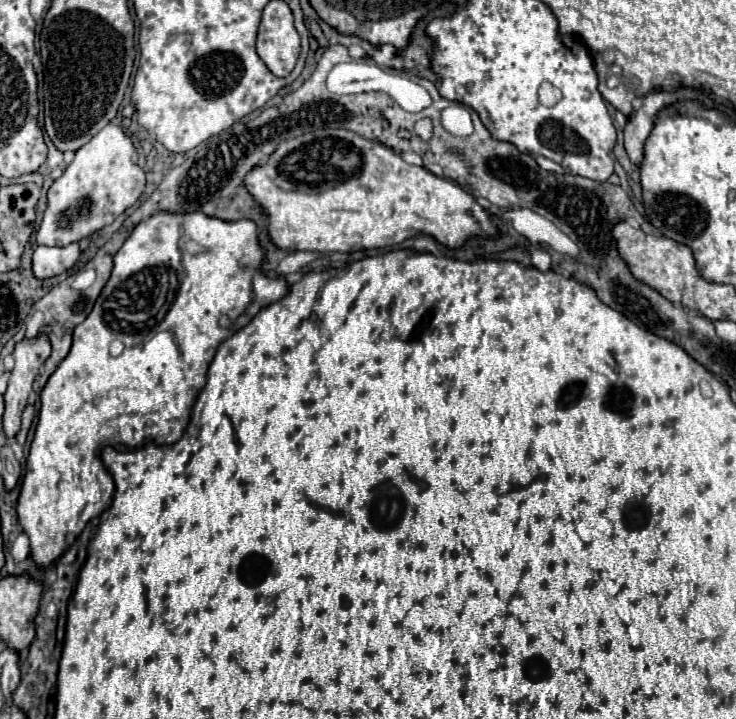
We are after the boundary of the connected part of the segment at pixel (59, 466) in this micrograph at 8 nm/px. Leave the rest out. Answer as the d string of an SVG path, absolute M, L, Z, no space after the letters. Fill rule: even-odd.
M197 210L197 212L157 212L145 220L141 220L131 234L127 236L127 240L123 242L123 246L117 250L117 254L113 256L113 270L111 270L111 278L107 280L105 288L101 290L99 298L95 300L95 306L91 310L91 314L85 318L85 322L81 322L75 330L73 330L73 344L69 354L59 362L57 370L49 376L45 388L41 390L41 410L39 410L39 422L35 428L35 438L31 442L31 450L27 456L27 466L25 466L25 476L23 476L23 484L21 484L21 494L19 494L19 502L17 502L17 514L19 514L19 522L23 526L23 530L27 532L29 540L31 540L31 556L39 566L47 566L51 562L55 562L61 554L65 554L65 550L75 542L77 534L83 532L83 528L87 526L87 522L95 516L99 516L101 512L105 512L113 500L113 492L115 492L115 484L111 480L109 470L105 468L105 464L101 462L101 450L105 446L115 446L115 448L143 448L149 442L155 444L173 444L177 442L185 428L189 426L189 416L191 416L191 408L199 396L199 392L205 386L205 378L207 378L207 368L217 352L217 346L227 340L229 336L233 336L237 330L241 330L243 326L247 326L251 322L251 318L265 306L281 300L283 296L287 296L289 292L289 284L283 276L275 276L269 278L263 272L263 262L265 262L265 250L259 244L259 236L257 236L257 224L253 220L235 220L235 222L227 222L215 216L207 216L205 212ZM119 342L123 344L123 350L113 356L111 354L111 346Z

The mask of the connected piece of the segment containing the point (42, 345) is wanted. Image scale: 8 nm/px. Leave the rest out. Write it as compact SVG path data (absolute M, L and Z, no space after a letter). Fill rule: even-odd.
M45 334L33 340L21 340L15 346L15 368L9 378L9 386L5 392L5 416L3 416L3 432L7 438L13 438L21 426L21 412L27 406L27 398L31 394L31 384L39 374L39 368L49 358L51 346Z

